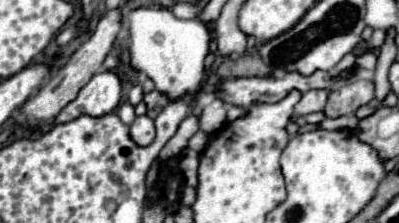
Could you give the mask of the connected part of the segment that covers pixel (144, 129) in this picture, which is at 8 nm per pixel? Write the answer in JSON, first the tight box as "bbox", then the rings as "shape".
{"bbox":[130,115,154,147],"shape":[[[142,115],[142,117],[136,117],[134,123],[130,125],[130,137],[136,145],[140,147],[146,147],[154,141],[154,121],[148,117],[148,115]]]}

